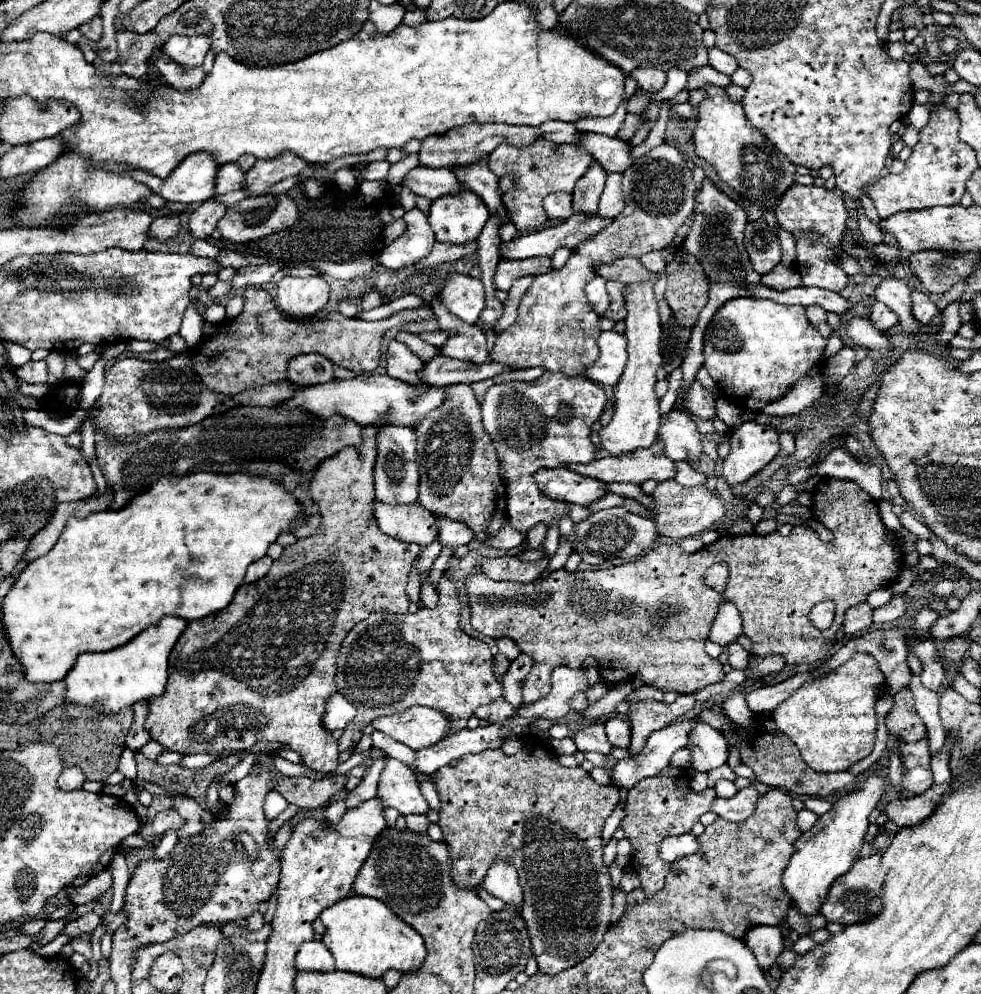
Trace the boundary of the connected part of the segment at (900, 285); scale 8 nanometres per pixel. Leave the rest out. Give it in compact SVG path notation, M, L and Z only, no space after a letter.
M896 278L882 280L882 284L876 288L876 298L884 302L888 308L892 308L892 312L898 316L898 322L906 332L916 334L920 330L920 322L912 314L910 288L906 286L904 280Z

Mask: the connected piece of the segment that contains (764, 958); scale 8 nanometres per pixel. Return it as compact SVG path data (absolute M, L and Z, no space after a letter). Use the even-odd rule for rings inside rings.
M754 926L754 930L746 934L746 944L764 972L770 970L770 966L776 962L778 954L784 948L780 928L776 926Z

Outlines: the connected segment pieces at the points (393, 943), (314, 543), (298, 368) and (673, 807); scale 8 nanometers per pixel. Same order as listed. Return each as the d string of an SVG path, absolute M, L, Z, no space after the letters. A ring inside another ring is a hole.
M348 896L320 914L326 926L324 944L336 958L336 970L354 972L368 978L382 978L386 970L416 972L424 964L426 946L422 936L400 920L384 902L368 896Z
M376 422L370 426L362 428L362 448L352 448L346 446L344 450L340 450L336 456L326 458L326 462L320 464L320 468L316 470L316 476L310 484L310 494L312 498L318 502L320 506L320 514L322 514L322 526L318 528L318 532L310 538L298 540L294 546L288 546L282 554L280 560L276 560L270 568L270 572L254 584L242 584L240 590L236 590L232 602L220 610L220 614L212 614L208 618L202 618L200 622L190 622L188 628L182 632L182 636L178 638L172 654L170 654L170 666L168 666L168 684L162 696L158 698L150 698L148 700L148 718L144 728L150 732L152 740L160 742L166 750L170 752L180 752L180 754L198 754L198 752L208 752L208 754L236 754L240 750L248 750L250 746L258 744L258 742L282 742L286 744L290 750L298 752L302 756L302 764L310 770L316 772L332 772L338 766L338 742L332 736L330 730L324 728L322 724L322 714L324 714L324 704L326 698L330 694L336 692L336 658L340 652L340 644L346 638L346 634L354 628L354 624L362 622L368 618L368 614L372 612L392 612L392 614L406 614L408 612L408 596L406 596L406 584L408 584L408 576L410 576L410 566L416 560L418 552L424 546L412 546L406 542L400 542L392 536L386 536L380 532L376 516L374 516L374 462L376 462L376 432L388 424L384 422Z
M302 354L288 366L288 378L298 386L324 384L334 378L334 364L320 354Z
M664 768L660 774L640 781L630 792L624 804L624 820L620 828L632 844L630 868L638 874L646 898L652 898L658 890L664 888L664 878L670 870L670 864L660 860L658 848L666 836L690 832L692 826L700 820L702 814L710 812L710 806L716 798L716 790L694 792L690 788L690 776L684 768ZM640 864L640 866L638 866Z

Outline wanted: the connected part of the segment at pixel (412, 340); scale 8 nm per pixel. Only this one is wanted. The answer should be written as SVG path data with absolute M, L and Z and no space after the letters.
M400 332L400 334L396 336L396 340L398 340L398 342L404 342L418 358L422 358L422 362L430 362L430 360L434 360L436 356L440 356L440 348L426 344L420 336L414 336L414 334L408 334L408 332Z

